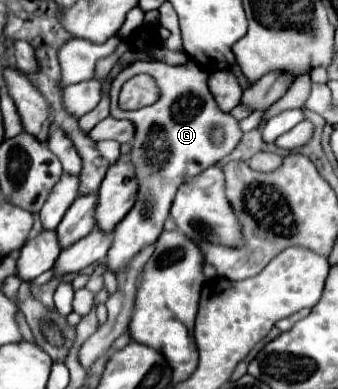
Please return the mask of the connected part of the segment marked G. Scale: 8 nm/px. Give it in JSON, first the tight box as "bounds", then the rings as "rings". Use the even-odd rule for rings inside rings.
{"bounds":[106,62,242,274],"rings":[[[132,62],[112,82],[110,114],[114,118],[126,118],[126,120],[134,122],[134,126],[136,126],[130,160],[136,166],[136,180],[140,184],[138,200],[136,200],[134,208],[114,228],[114,244],[106,256],[108,268],[114,274],[122,272],[142,248],[146,248],[158,240],[158,236],[164,230],[164,222],[170,214],[170,206],[172,206],[176,188],[182,182],[188,182],[190,178],[198,176],[208,166],[220,162],[226,154],[230,154],[236,148],[236,144],[242,138],[238,120],[232,114],[226,114],[216,106],[206,80],[208,80],[208,72],[202,70],[196,62],[182,64],[182,66],[170,66],[164,62]],[[142,72],[156,78],[156,82],[162,90],[160,100],[156,104],[140,108],[140,110],[132,110],[132,112],[122,110],[118,106],[118,94],[120,94],[122,84],[128,78],[142,74]],[[214,128],[224,130],[224,140],[220,144],[214,144],[210,138],[210,132]]]}

